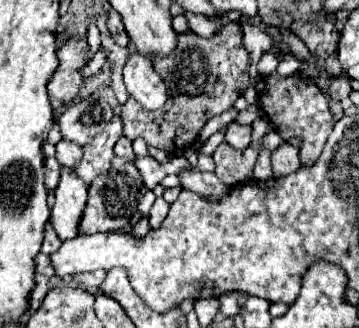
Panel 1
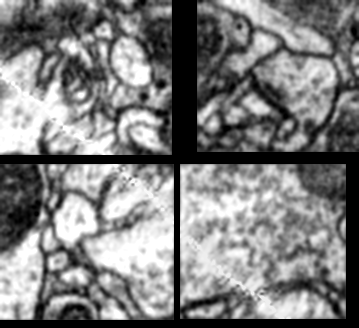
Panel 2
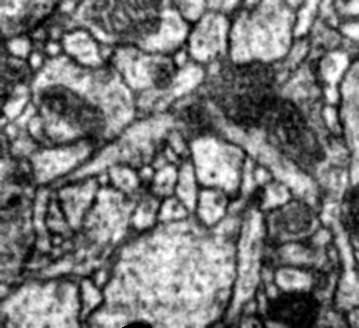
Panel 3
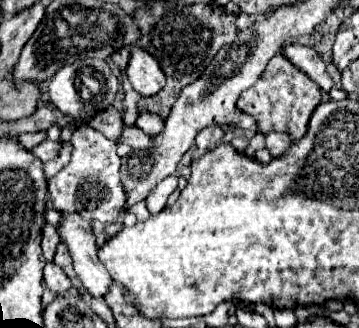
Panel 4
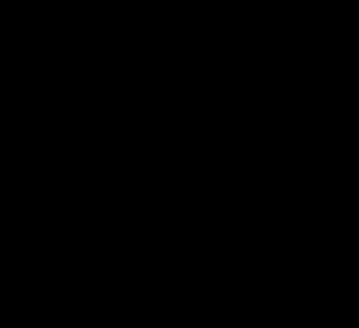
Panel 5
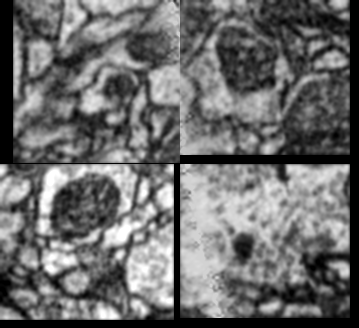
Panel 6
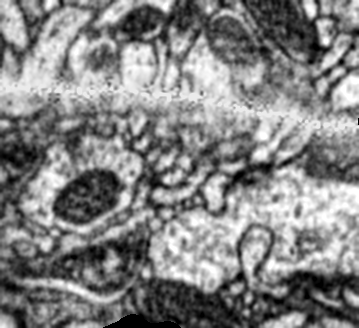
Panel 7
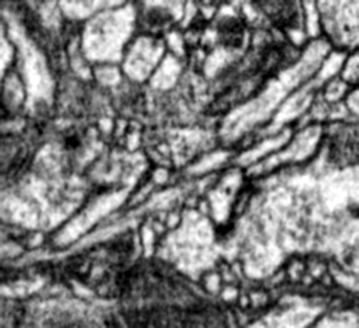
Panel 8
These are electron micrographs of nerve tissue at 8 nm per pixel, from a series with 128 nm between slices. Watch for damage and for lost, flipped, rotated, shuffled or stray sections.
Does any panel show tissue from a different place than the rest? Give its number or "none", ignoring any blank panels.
3

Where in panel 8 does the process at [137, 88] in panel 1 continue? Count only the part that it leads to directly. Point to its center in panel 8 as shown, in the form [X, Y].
[144, 54]

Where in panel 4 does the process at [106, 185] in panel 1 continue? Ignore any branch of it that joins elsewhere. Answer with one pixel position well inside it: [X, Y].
[212, 100]

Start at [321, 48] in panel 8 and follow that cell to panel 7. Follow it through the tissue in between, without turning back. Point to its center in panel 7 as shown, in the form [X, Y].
[326, 28]

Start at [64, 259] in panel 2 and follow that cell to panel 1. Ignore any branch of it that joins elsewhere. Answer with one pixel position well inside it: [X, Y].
[43, 264]

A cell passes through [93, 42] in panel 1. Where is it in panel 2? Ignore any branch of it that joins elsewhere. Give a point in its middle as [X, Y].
[76, 71]

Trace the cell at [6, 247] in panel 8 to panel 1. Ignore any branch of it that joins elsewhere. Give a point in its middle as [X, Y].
[51, 245]

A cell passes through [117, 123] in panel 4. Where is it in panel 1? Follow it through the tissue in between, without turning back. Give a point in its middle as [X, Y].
[124, 149]

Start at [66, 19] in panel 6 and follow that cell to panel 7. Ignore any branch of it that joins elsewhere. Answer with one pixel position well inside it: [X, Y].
[51, 0]

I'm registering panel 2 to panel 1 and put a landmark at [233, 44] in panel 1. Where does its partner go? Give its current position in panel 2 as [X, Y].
[243, 25]

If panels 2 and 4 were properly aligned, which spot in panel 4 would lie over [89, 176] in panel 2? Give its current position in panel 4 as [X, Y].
[87, 179]

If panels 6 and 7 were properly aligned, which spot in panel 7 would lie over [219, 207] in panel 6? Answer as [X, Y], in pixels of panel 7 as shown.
[235, 211]

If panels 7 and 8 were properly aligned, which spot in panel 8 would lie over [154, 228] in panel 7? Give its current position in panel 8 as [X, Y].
[147, 227]

